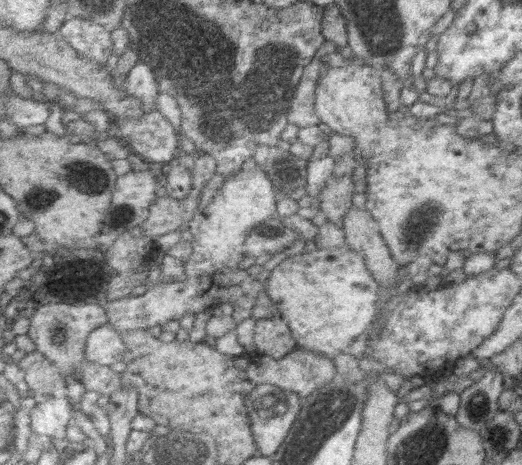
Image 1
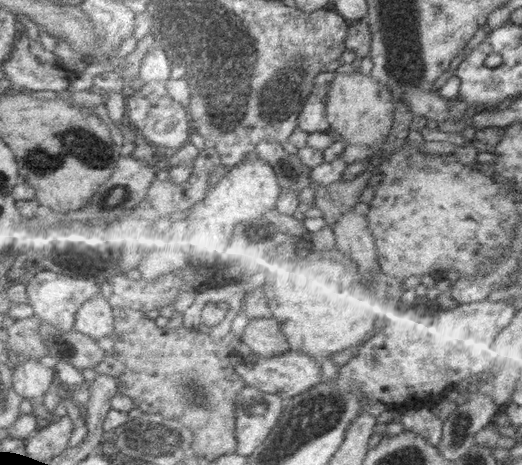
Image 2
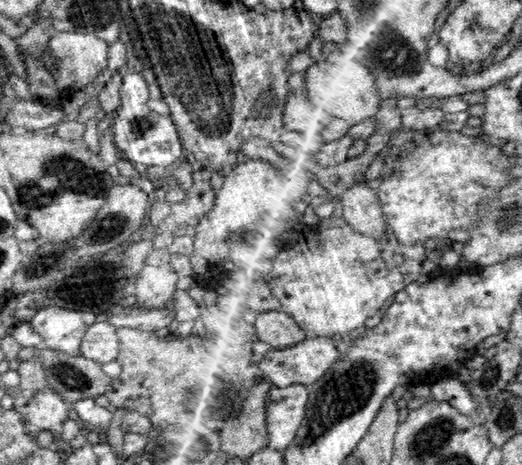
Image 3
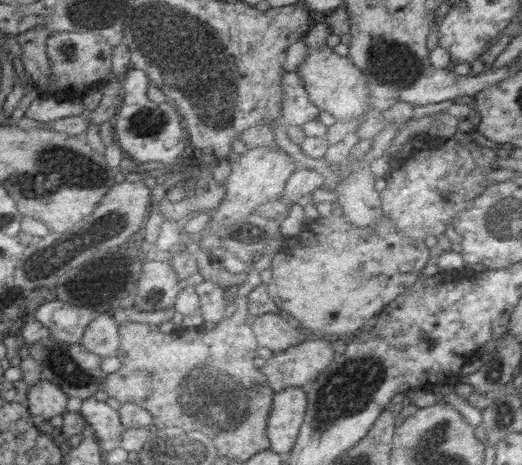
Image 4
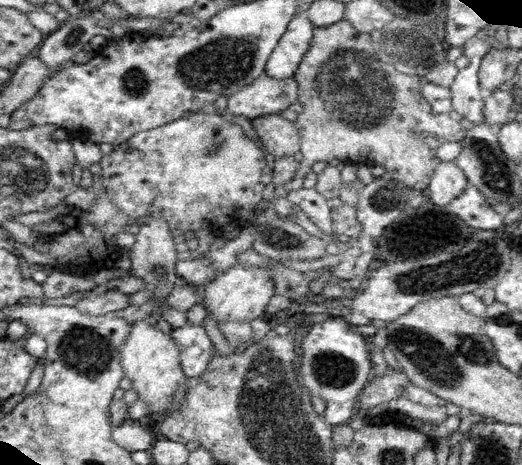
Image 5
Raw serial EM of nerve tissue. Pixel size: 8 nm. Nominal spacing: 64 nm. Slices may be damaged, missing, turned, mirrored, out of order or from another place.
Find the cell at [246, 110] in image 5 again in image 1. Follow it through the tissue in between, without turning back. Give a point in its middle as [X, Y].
[303, 372]

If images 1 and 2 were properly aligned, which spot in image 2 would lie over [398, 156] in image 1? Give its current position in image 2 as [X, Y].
[402, 176]

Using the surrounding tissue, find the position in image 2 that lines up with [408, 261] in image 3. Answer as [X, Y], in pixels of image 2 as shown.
[393, 286]

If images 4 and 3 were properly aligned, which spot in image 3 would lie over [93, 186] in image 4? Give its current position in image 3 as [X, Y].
[91, 190]

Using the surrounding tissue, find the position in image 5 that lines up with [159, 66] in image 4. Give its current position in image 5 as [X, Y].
[309, 422]

